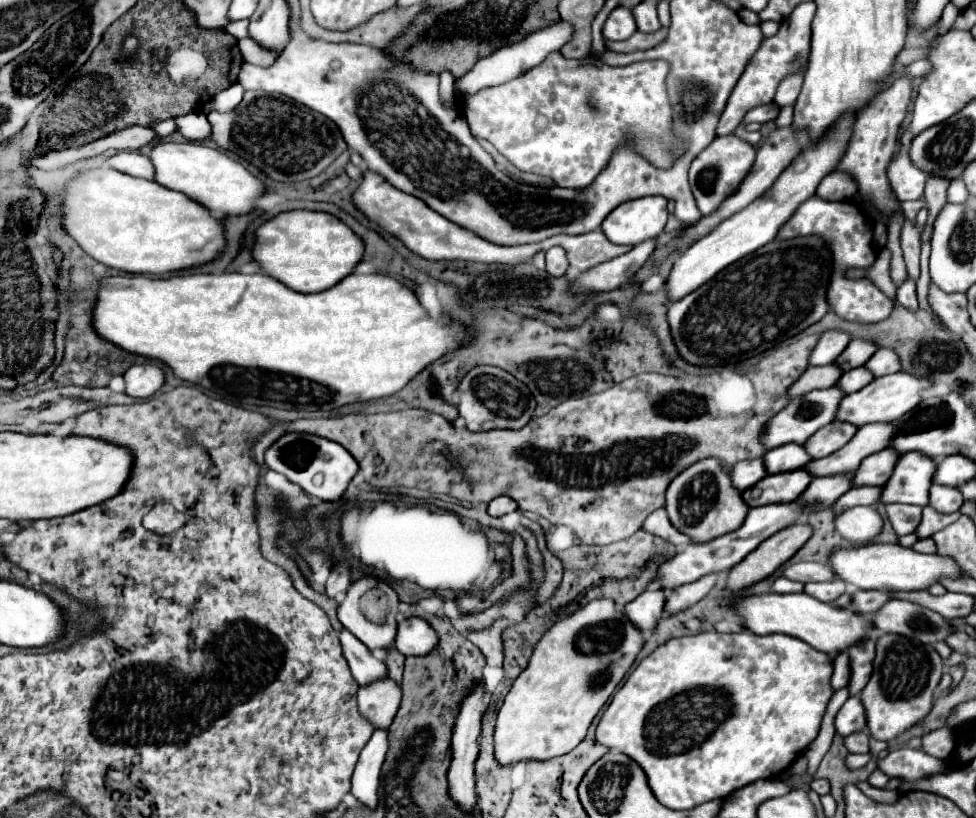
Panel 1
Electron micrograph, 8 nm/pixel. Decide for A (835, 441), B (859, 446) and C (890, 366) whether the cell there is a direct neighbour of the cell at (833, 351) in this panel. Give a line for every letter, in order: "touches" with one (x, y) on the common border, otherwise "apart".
A: apart
B: apart
C: apart

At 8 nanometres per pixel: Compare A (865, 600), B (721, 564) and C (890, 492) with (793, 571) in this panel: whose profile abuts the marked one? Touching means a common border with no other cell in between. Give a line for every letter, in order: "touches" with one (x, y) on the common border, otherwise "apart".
A: apart
B: apart
C: apart

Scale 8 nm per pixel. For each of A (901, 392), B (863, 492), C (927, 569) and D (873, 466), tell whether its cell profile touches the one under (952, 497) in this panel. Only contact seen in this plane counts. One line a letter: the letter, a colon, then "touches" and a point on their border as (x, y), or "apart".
A: apart
B: apart
C: apart
D: apart

